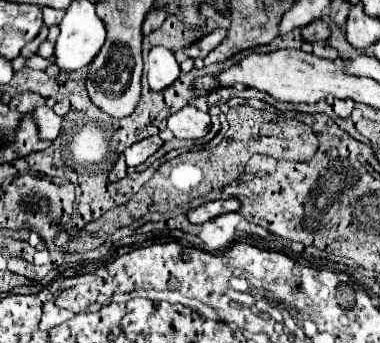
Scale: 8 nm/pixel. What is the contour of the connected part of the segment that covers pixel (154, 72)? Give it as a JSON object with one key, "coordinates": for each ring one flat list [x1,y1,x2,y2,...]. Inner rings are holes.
{"coordinates":[[156,46,148,54,148,84,154,92,168,88,180,76,180,66,174,54,164,48]]}

